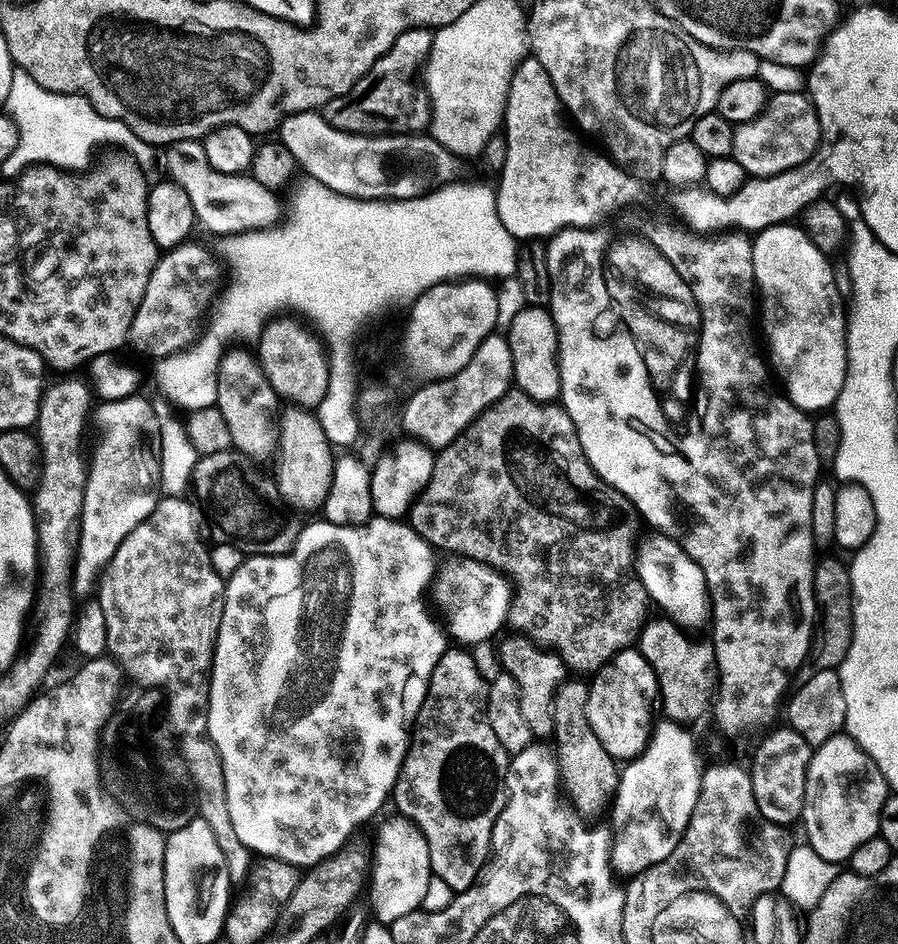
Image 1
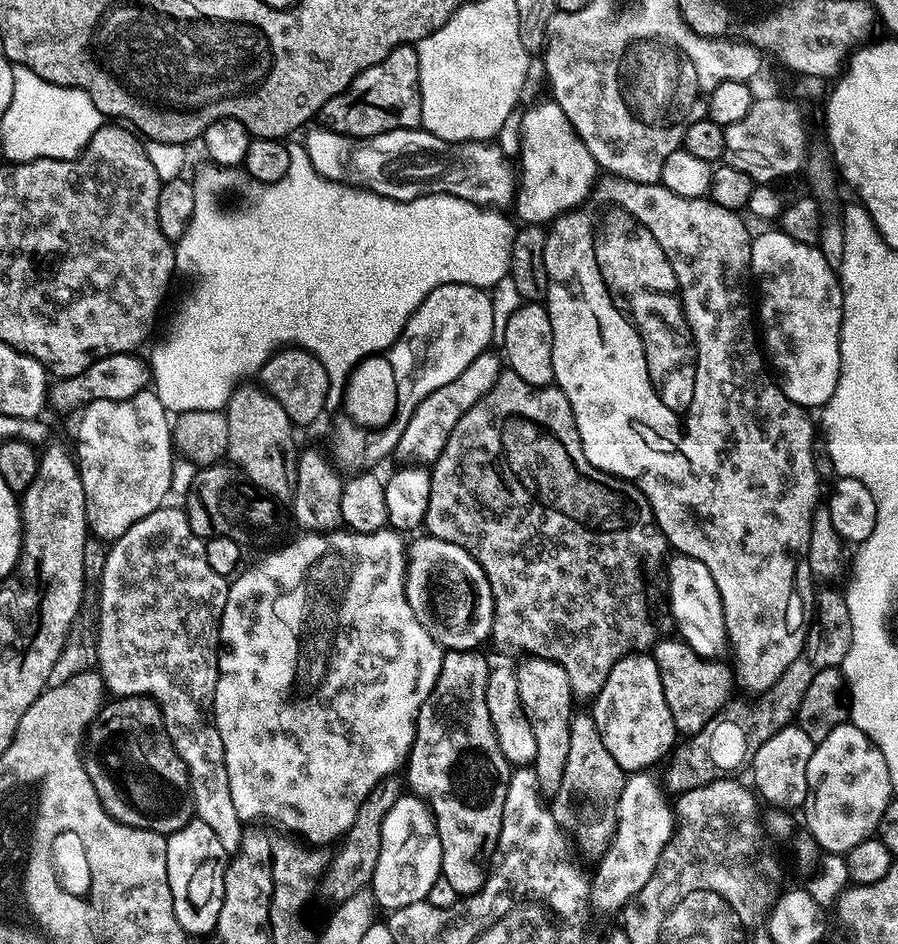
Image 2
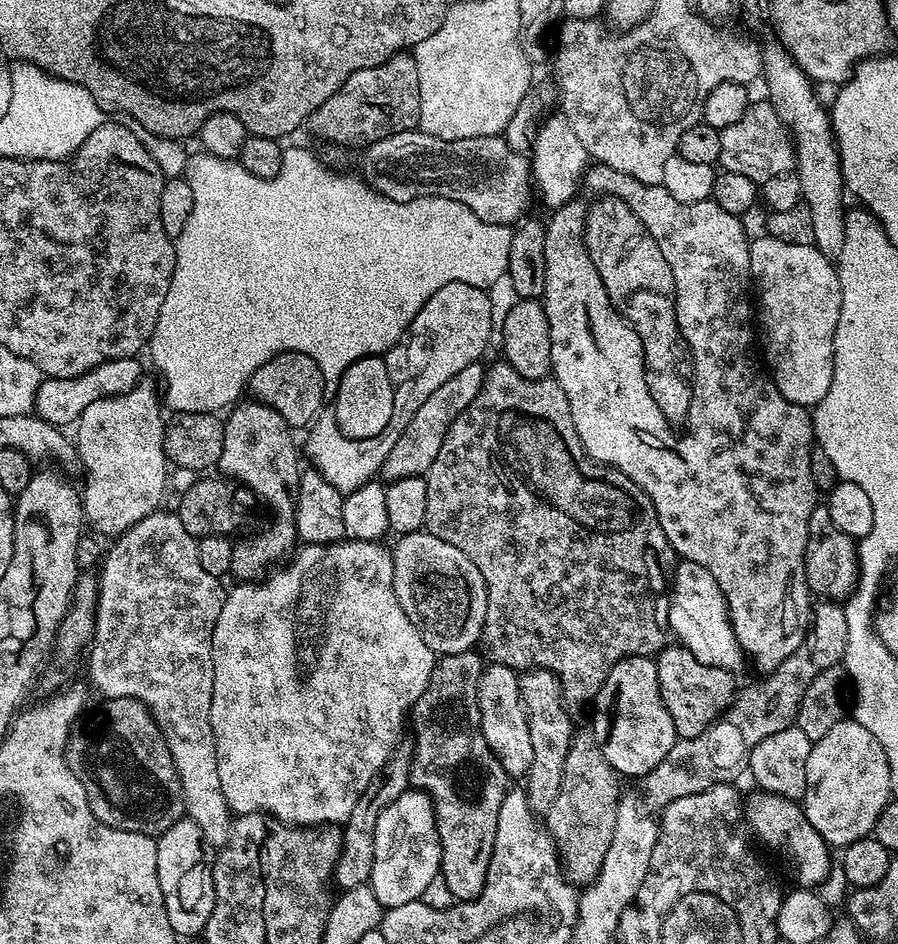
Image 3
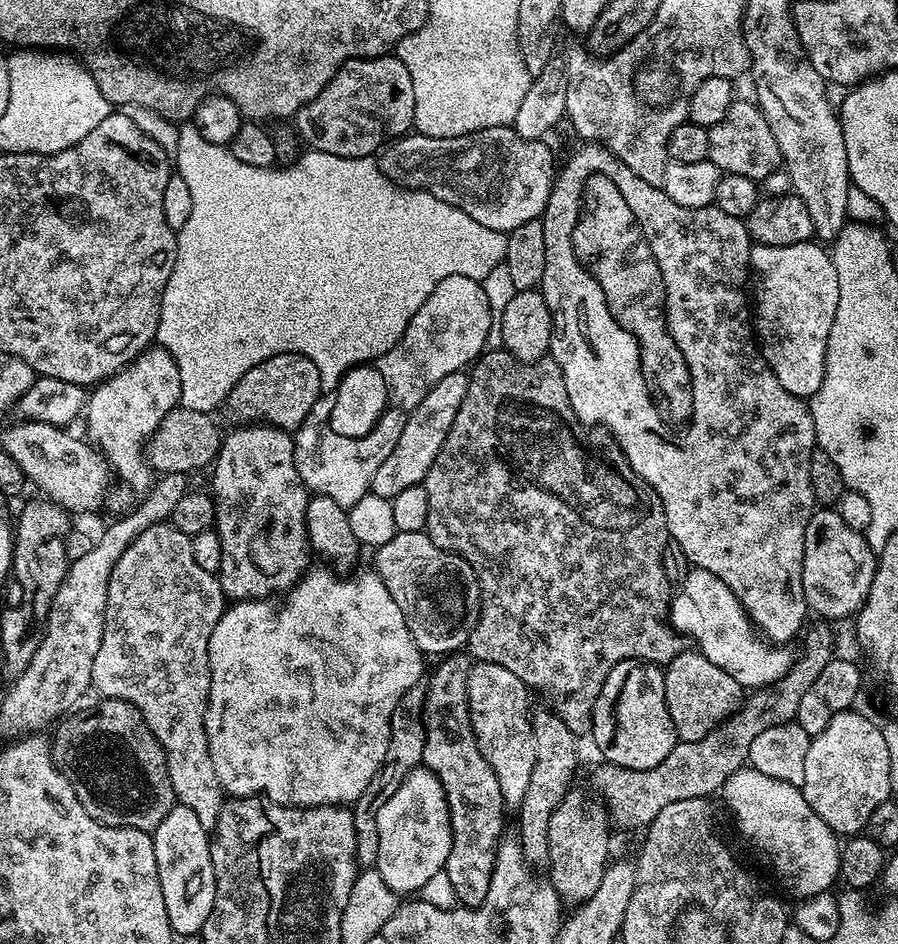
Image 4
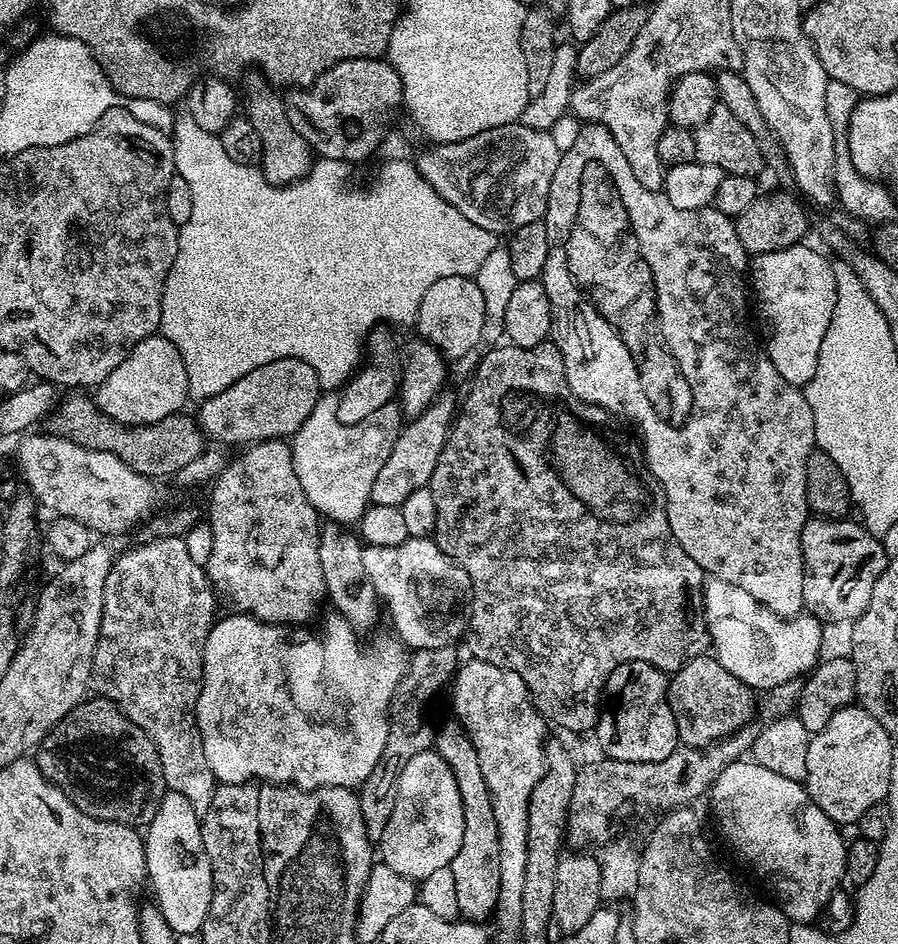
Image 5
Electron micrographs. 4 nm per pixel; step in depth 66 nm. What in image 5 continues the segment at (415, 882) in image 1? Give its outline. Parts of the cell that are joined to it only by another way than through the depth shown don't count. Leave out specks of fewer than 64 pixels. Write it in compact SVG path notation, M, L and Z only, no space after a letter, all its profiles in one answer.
M435 750L422 754L414 754L410 762L400 772L396 782L396 801L390 814L390 822L386 822L386 830L378 842L378 852L382 862L394 870L394 874L402 874L413 882L421 882L434 870L451 865L454 854L458 854L458 846L462 846L462 830L464 829L464 811L462 810L462 794L458 794L458 782L450 770L448 763Z

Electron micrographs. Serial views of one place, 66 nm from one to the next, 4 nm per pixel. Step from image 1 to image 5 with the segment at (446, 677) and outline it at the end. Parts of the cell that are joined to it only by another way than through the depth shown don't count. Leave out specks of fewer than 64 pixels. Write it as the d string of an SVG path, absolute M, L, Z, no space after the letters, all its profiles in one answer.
M458 722L440 724L434 741L434 750L450 766L458 782L458 794L462 794L464 829L462 846L454 854L450 865L454 874L455 893L458 898L458 912L465 920L487 921L488 915L496 912L498 890L500 889L500 847L498 846L498 822L494 822L494 806L486 778L482 778L482 766L478 754Z

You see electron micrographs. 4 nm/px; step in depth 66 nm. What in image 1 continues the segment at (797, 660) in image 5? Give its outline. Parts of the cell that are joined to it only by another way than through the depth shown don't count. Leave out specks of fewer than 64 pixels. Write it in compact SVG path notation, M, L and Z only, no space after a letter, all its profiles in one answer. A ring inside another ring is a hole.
M652 534L648 541L639 545L636 554L636 573L642 586L648 591L648 599L661 608L663 615L675 620L681 628L705 627L710 616L708 583L694 558L682 550L682 546L663 534ZM705 619L705 620L704 620Z

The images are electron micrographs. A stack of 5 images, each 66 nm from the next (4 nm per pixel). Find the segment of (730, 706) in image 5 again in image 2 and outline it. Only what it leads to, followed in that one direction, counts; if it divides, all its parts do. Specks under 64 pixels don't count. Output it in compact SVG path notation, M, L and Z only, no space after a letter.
M657 639L650 655L656 659L662 690L666 694L666 706L670 706L676 731L691 738L695 732L702 730L702 726L706 726L706 722L721 715L720 707L727 702L728 695L734 689L734 672L729 665L727 668L719 664L719 659L699 656L683 639L675 639Z

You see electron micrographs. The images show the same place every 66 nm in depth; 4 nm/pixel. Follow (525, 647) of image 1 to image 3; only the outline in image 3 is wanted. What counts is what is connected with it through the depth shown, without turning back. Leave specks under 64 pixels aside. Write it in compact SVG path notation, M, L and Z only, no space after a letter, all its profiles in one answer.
M530 668L519 673L520 697L526 714L526 722L530 726L530 747L534 750L534 758L530 762L526 773L526 791L530 806L537 810L546 810L558 798L558 786L562 786L562 770L566 766L566 754L570 754L574 727L572 716L567 712L564 691L560 685L560 677L545 668Z

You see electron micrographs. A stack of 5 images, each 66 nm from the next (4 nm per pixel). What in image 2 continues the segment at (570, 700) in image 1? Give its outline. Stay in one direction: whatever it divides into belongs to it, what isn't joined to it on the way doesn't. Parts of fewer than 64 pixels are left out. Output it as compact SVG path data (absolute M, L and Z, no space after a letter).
M573 711L569 728L570 752L566 754L565 769L562 770L562 786L558 786L556 795L551 797L550 807L560 827L575 840L577 847L582 852L590 852L594 858L599 858L608 849L608 843L616 833L616 811L622 798L626 773L620 769L618 762L614 762L614 758L610 758L610 750L602 746L602 734L594 722L591 711Z

